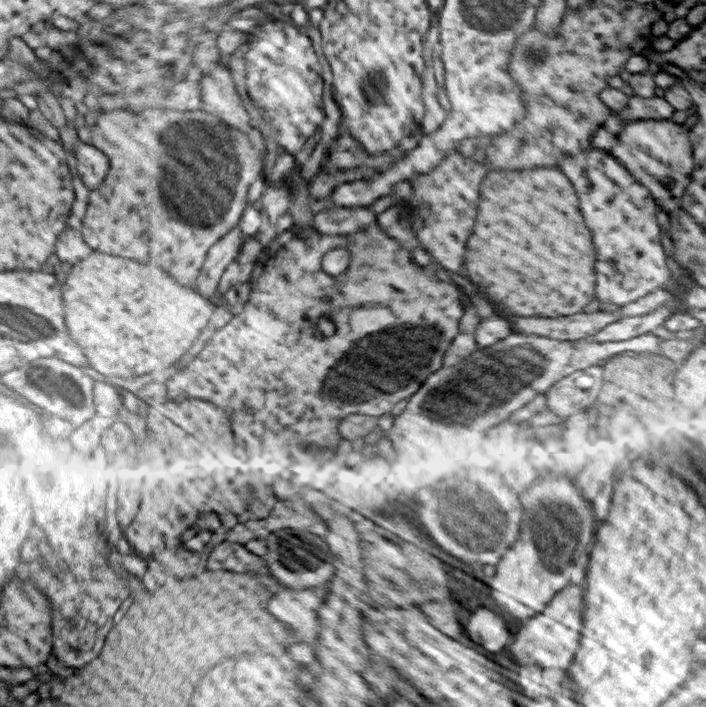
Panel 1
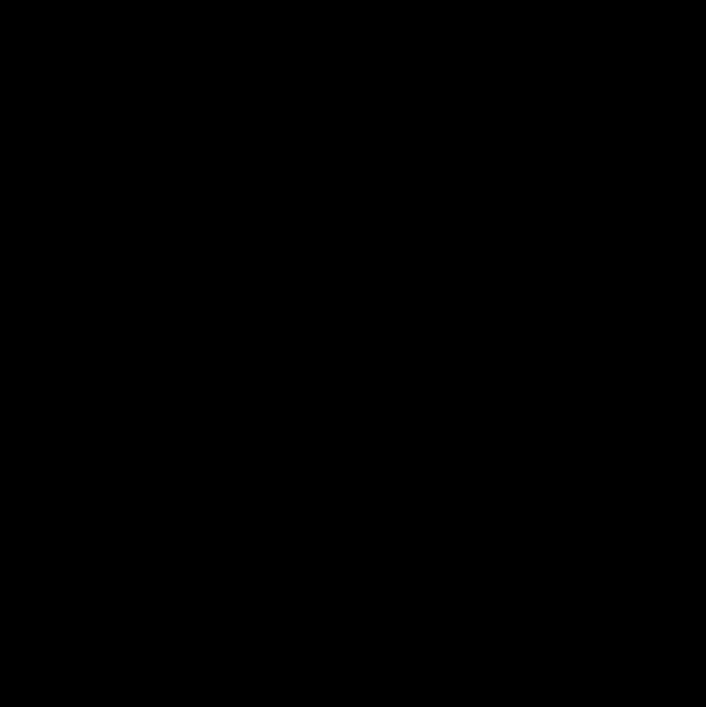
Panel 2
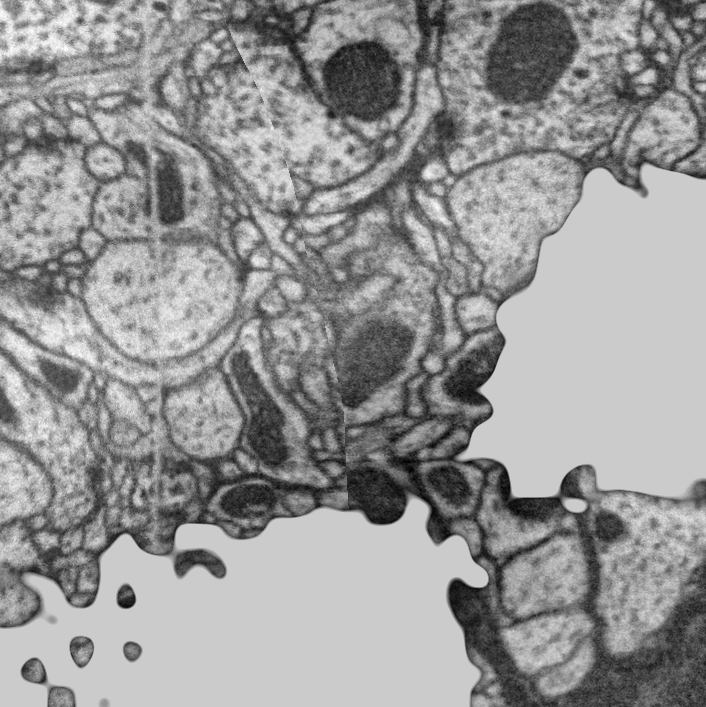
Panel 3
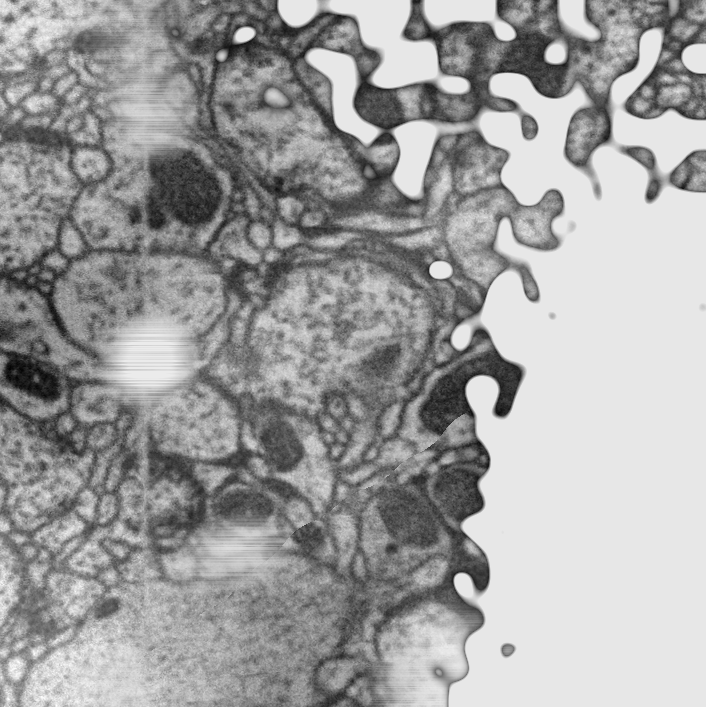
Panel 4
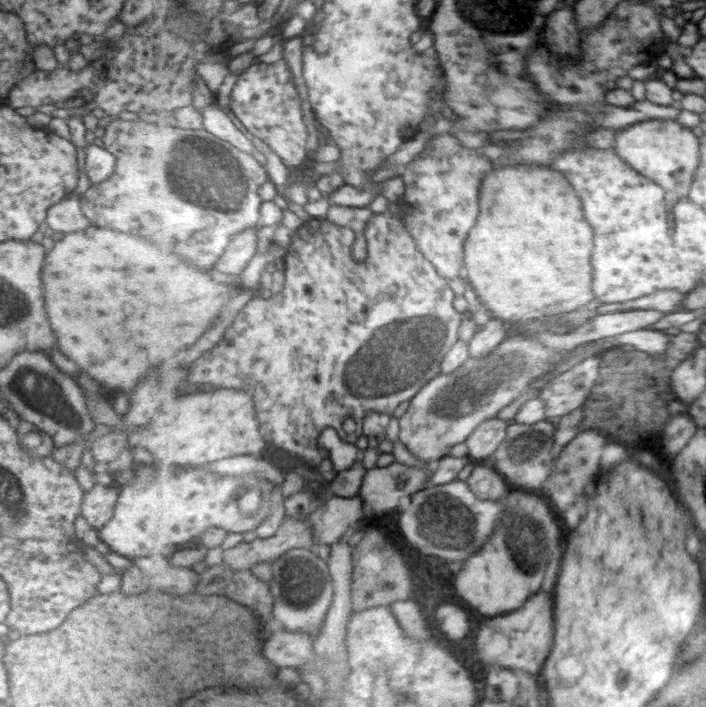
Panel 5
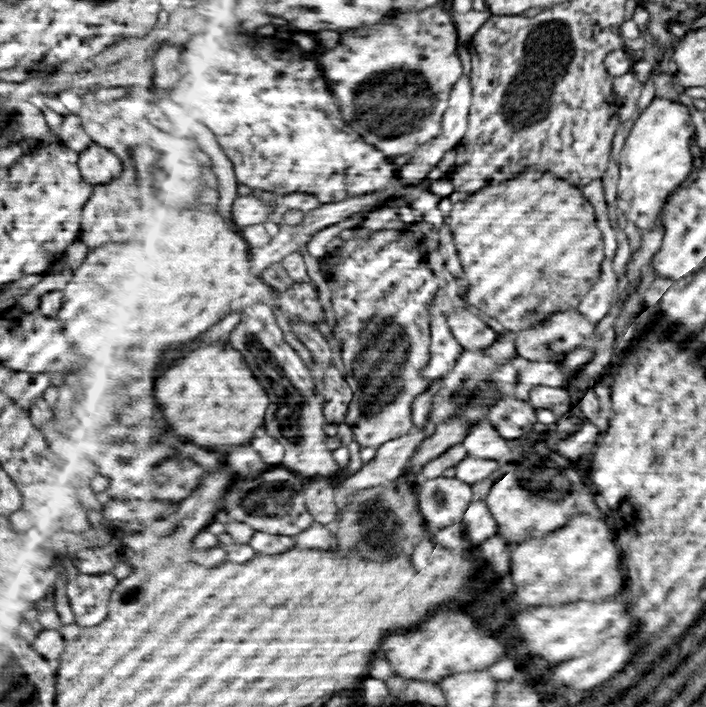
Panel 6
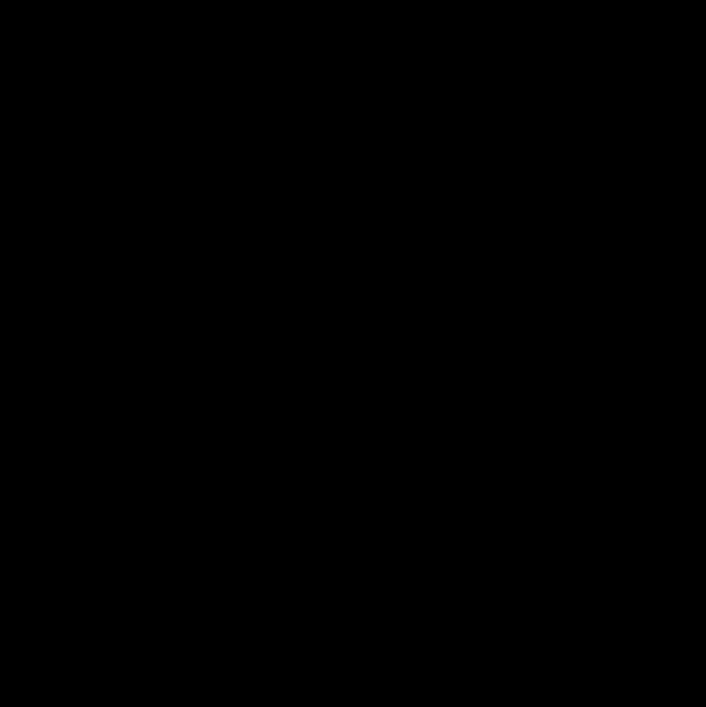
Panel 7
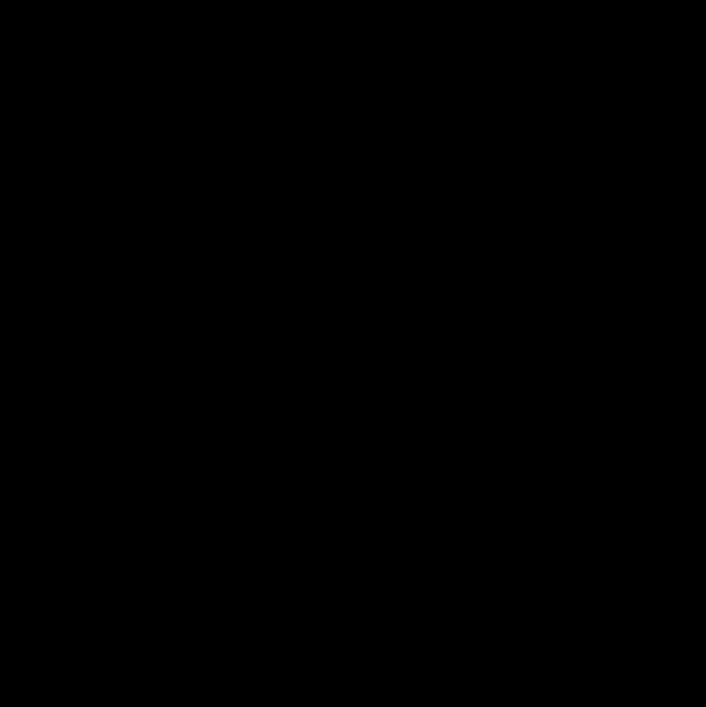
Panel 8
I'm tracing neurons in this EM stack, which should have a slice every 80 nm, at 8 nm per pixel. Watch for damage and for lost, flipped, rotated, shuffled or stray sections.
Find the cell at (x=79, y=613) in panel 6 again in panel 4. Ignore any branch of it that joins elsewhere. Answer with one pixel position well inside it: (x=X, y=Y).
(x=66, y=598)

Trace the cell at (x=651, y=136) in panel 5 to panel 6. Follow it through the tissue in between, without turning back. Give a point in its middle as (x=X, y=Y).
(x=658, y=156)

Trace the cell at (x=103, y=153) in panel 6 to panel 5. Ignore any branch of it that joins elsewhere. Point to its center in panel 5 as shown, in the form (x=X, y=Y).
(x=99, y=162)

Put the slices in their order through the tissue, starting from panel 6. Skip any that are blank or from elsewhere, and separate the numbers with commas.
6, 3, 4, 1, 5

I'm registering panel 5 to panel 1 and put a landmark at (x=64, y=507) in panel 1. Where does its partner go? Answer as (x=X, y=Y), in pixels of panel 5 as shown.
(x=29, y=511)

